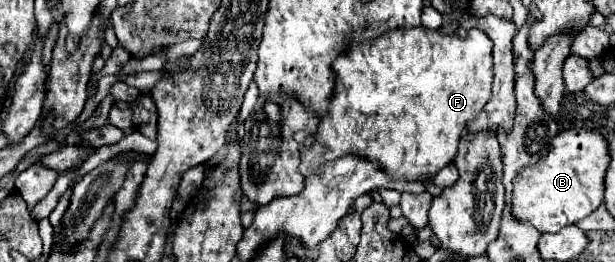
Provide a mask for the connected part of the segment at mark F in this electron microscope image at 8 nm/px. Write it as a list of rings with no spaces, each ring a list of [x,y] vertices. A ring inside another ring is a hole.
[[[422,25],[416,29],[392,29],[392,33],[382,33],[372,41],[362,41],[360,45],[352,45],[352,49],[344,49],[332,63],[332,69],[336,73],[332,105],[318,123],[314,143],[306,145],[310,137],[308,131],[298,131],[294,135],[302,151],[300,169],[318,169],[326,161],[356,153],[378,161],[392,177],[418,181],[422,177],[432,177],[440,167],[456,159],[462,131],[490,99],[492,41],[480,29],[470,29],[464,39],[458,35],[442,35]]]

